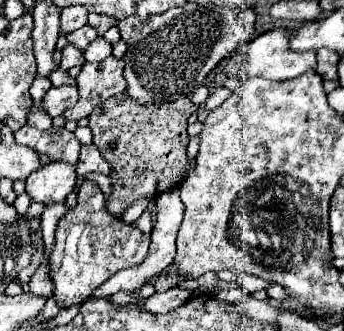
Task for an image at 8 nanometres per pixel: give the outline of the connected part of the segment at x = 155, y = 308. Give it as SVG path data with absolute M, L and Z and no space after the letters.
M176 286L176 288L170 288L168 292L152 294L148 300L142 300L134 306L142 308L142 310L148 310L148 312L154 312L154 314L168 314L168 312L176 310L180 304L184 304L190 296L192 296L192 292Z

